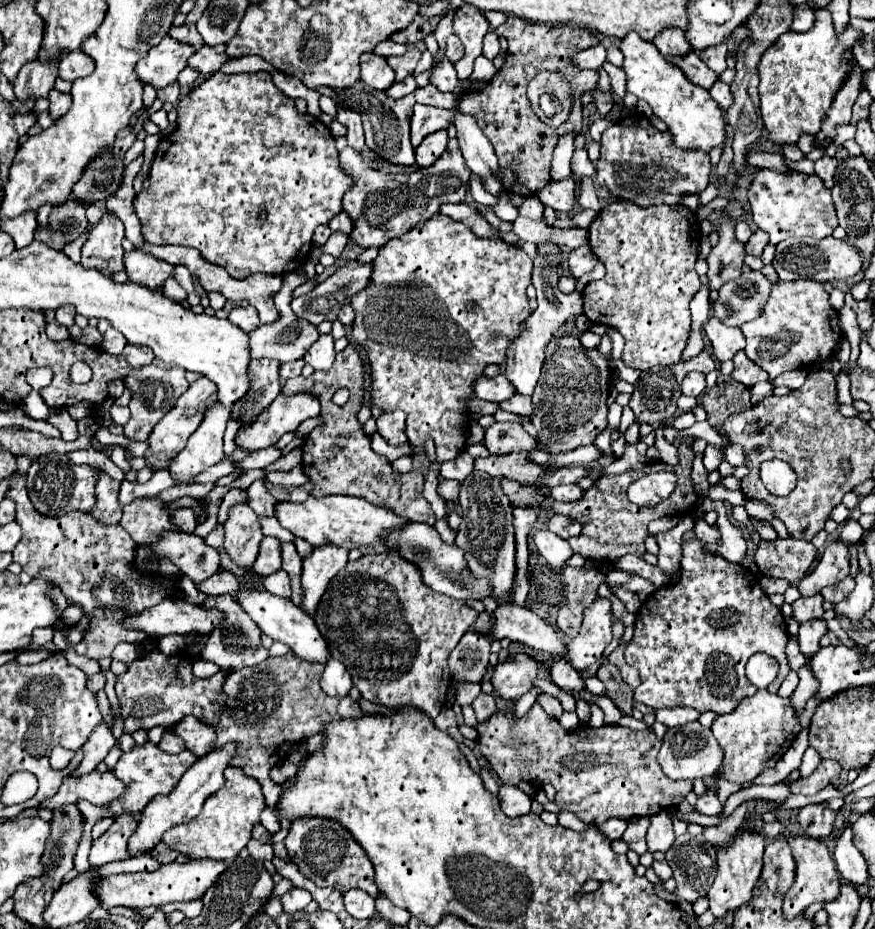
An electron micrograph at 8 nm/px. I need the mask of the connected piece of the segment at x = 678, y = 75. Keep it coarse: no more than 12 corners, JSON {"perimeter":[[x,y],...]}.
{"perimeter":[[634,31],[622,39],[628,91],[676,147],[724,143],[724,111]]}

